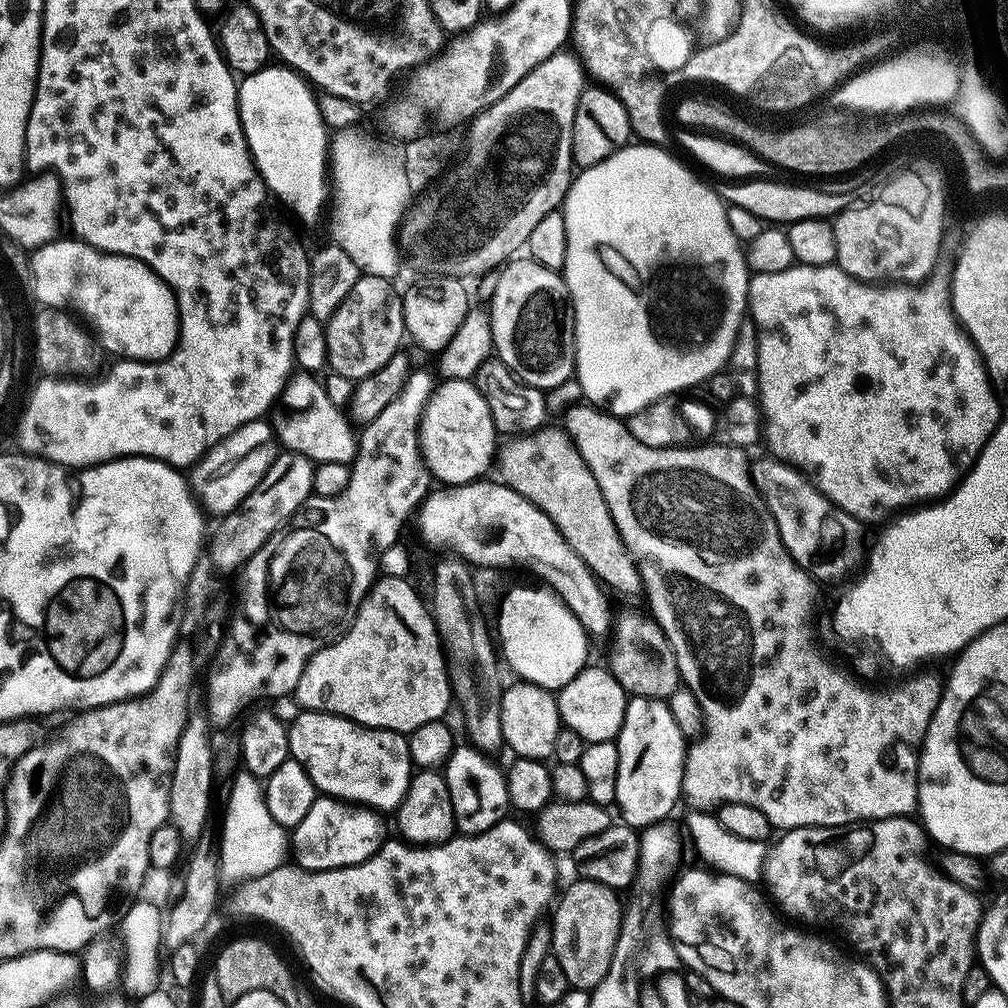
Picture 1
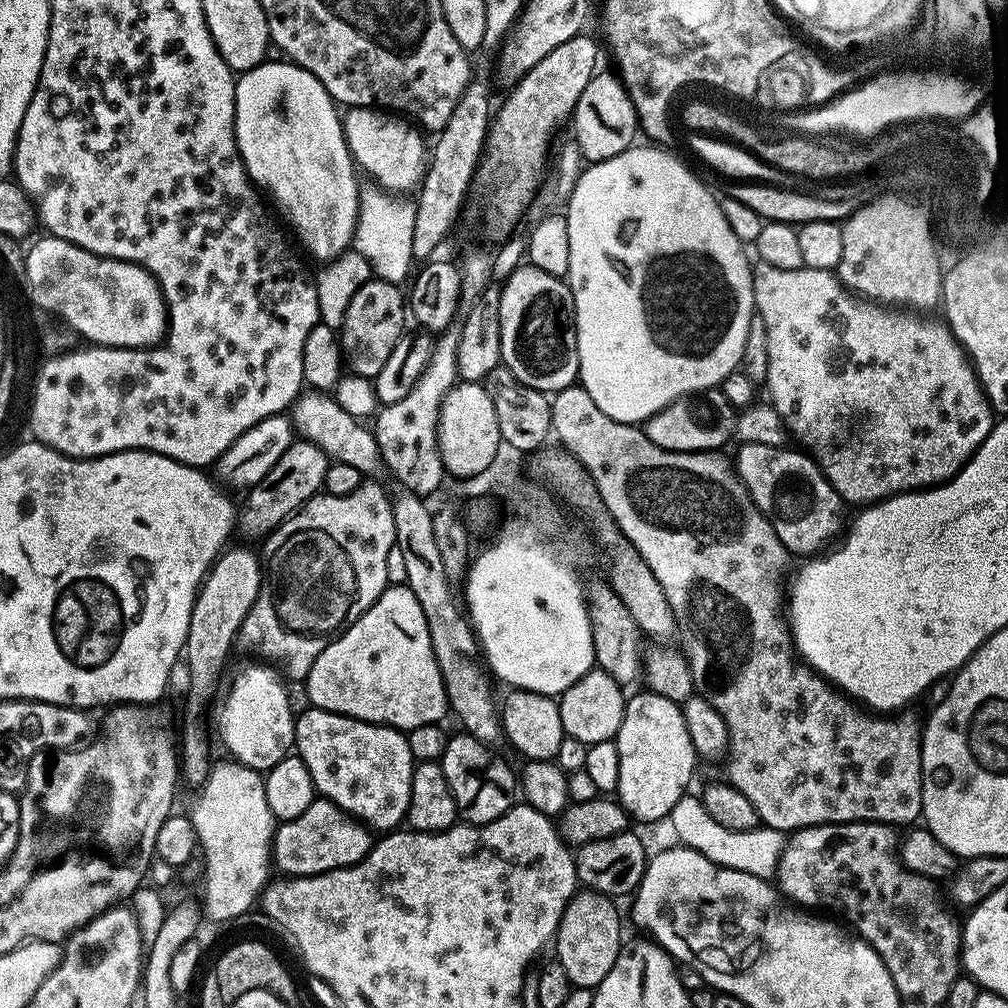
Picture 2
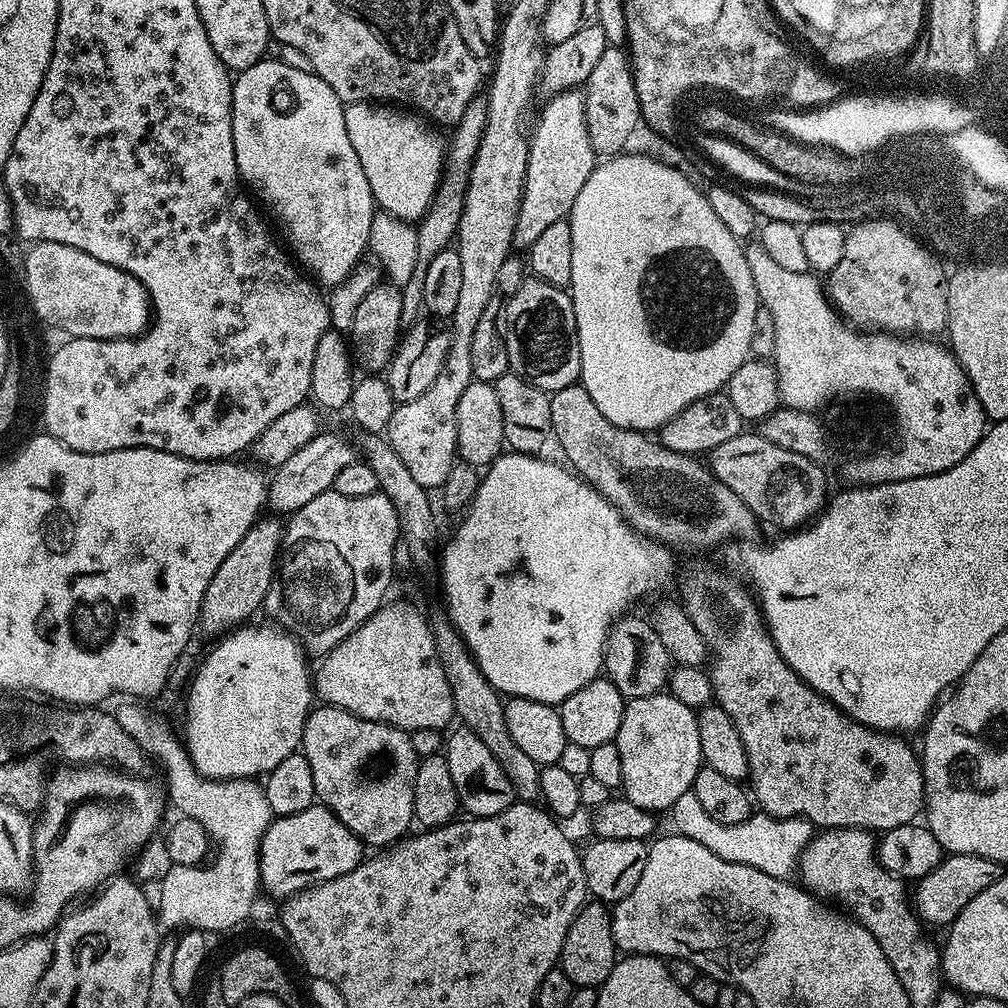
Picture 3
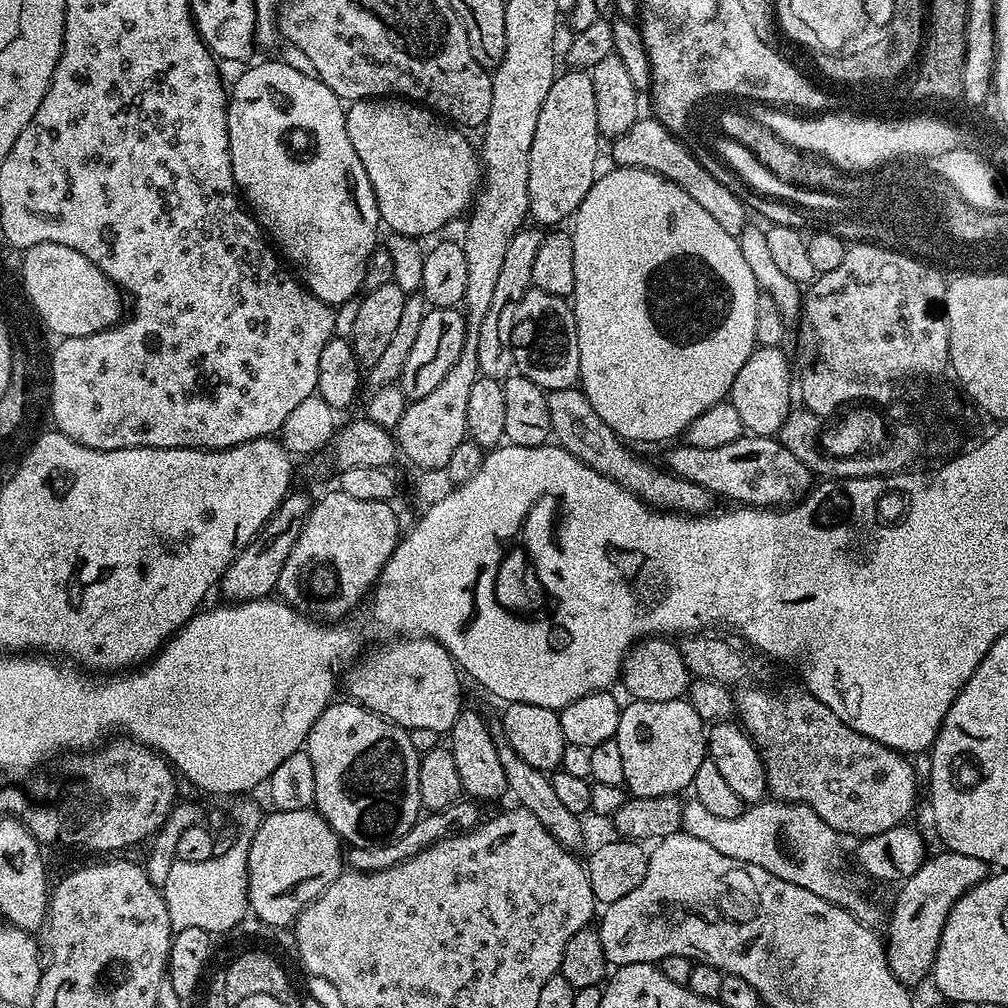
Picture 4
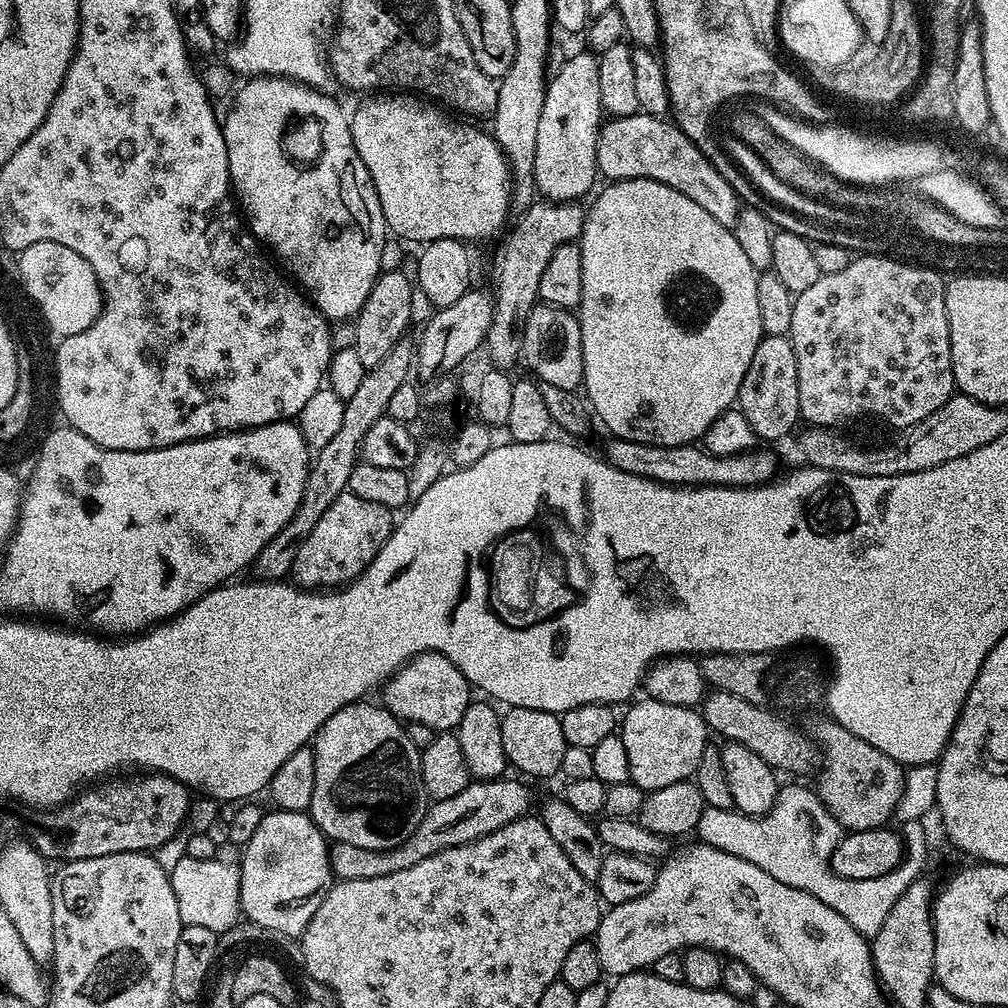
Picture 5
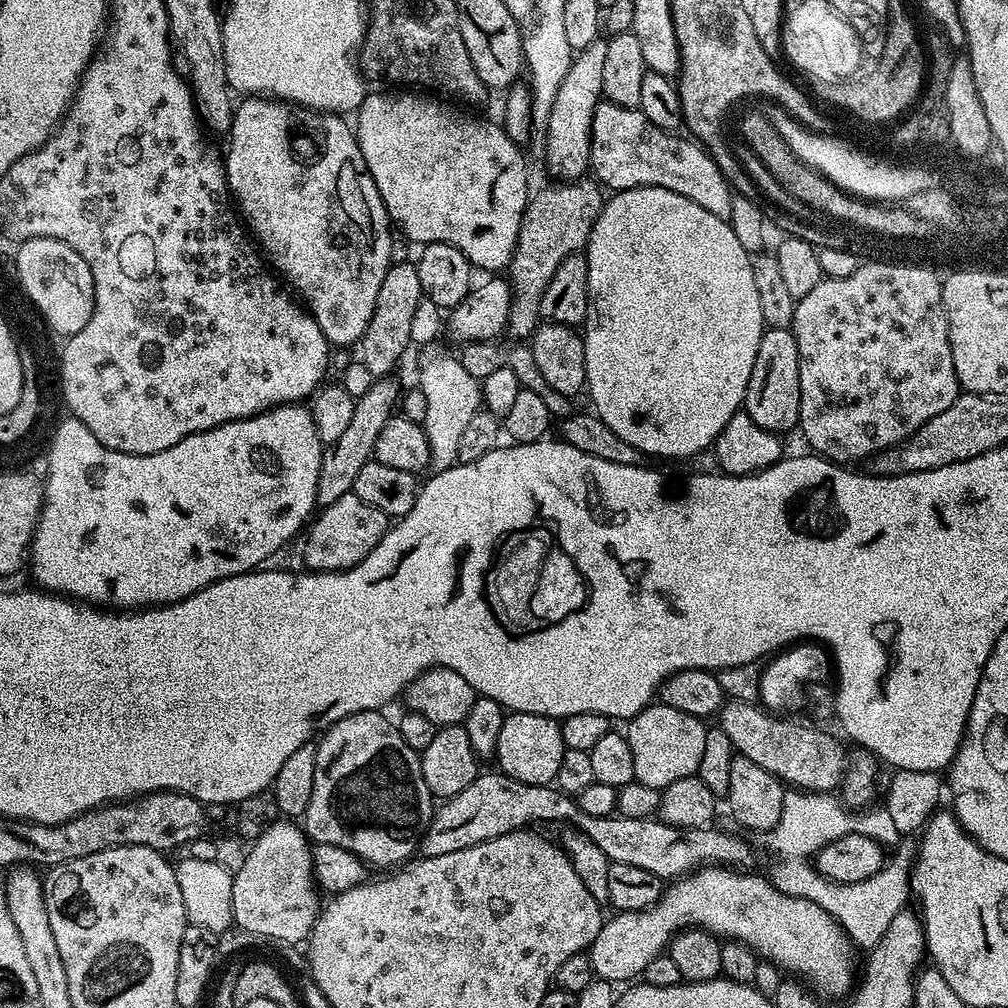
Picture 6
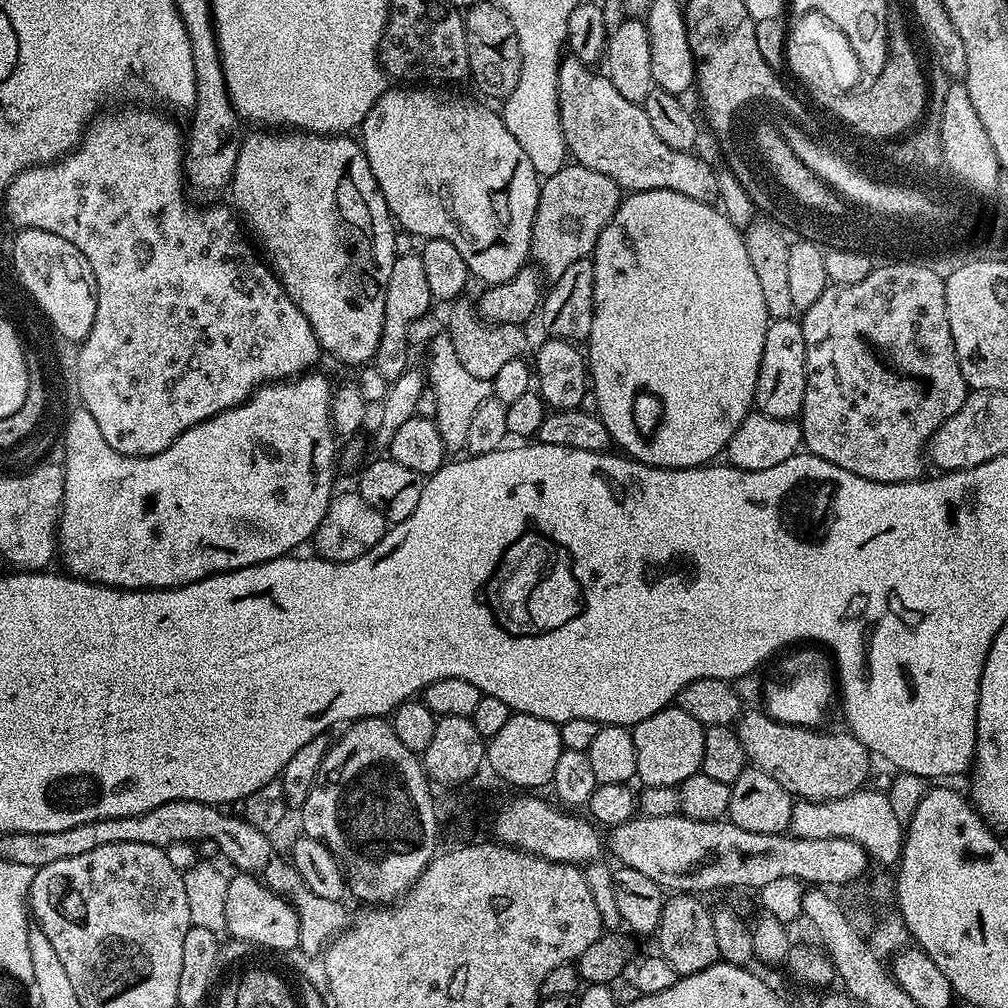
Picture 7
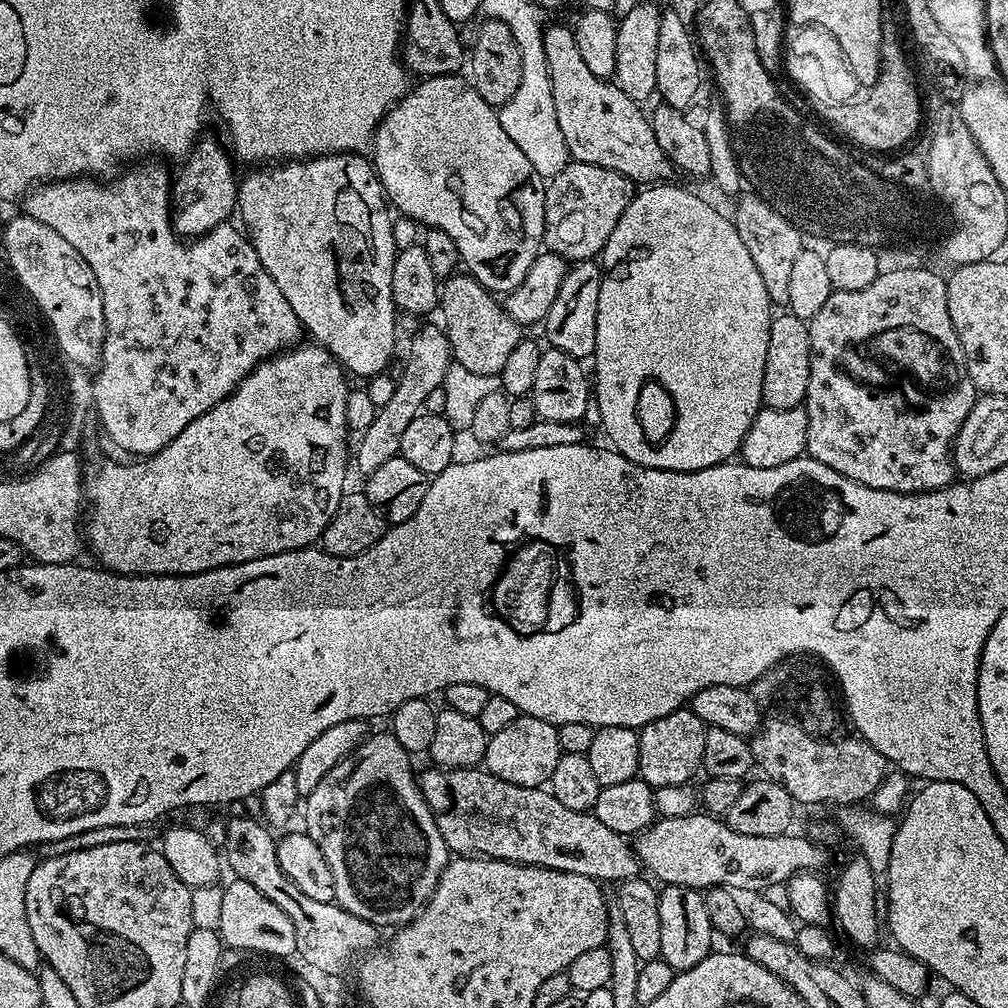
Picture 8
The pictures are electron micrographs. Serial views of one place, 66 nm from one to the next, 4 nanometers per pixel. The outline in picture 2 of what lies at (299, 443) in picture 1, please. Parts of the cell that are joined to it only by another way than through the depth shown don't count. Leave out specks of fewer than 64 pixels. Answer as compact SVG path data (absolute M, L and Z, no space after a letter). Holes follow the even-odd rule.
M315 390L308 393L303 393L290 410L295 427L306 433L305 437L323 449L333 461L354 466L364 474L376 471L380 449L375 433L369 427L364 428L365 425L342 409L331 395Z

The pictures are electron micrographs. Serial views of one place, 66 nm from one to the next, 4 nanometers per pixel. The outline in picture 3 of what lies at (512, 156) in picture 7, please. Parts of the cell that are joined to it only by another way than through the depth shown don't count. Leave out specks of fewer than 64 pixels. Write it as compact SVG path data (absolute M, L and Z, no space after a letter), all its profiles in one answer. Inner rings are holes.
M384 102L348 104L344 117L350 146L354 146L358 162L362 162L373 201L379 207L381 204L389 216L409 222L422 221L445 174L444 144L435 132L437 129L423 115Z

